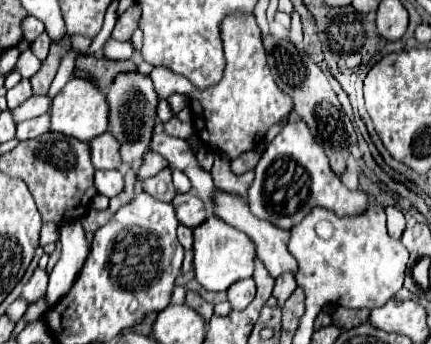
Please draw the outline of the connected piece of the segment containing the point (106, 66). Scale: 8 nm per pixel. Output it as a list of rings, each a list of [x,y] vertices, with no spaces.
[[[77,56],[75,58],[75,70],[89,74],[89,80],[99,88],[105,90],[113,78],[123,72],[123,70],[135,70],[135,62],[127,60],[127,62],[115,62],[115,60],[107,60],[107,58],[97,58],[97,56]]]

